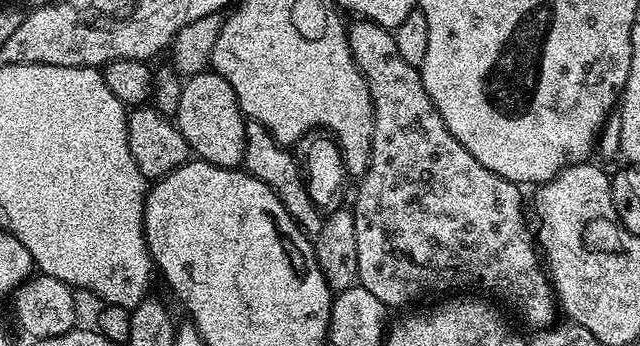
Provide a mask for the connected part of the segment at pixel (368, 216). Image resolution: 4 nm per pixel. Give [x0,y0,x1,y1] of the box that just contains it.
[347,18,557,330]

